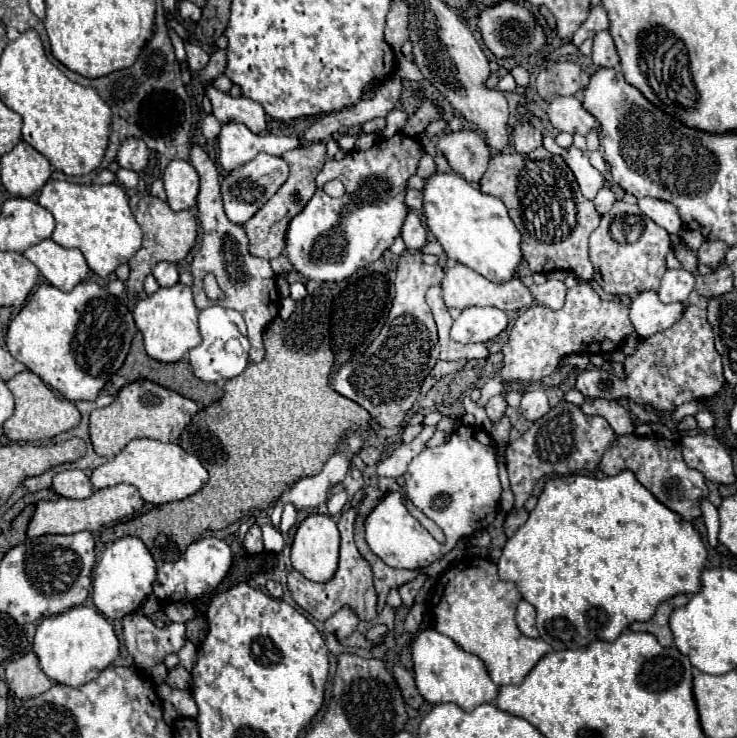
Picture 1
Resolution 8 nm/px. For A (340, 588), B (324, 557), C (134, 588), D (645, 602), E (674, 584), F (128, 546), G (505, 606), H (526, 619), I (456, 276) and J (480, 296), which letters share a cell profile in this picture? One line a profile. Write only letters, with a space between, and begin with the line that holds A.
A
B
C F
D E
G
H
I J

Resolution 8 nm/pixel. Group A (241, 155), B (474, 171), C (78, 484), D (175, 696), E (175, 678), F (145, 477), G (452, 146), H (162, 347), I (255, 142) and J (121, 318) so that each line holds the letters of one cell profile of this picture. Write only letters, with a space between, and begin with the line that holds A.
A I
B G
C
D
E
F
H
J

